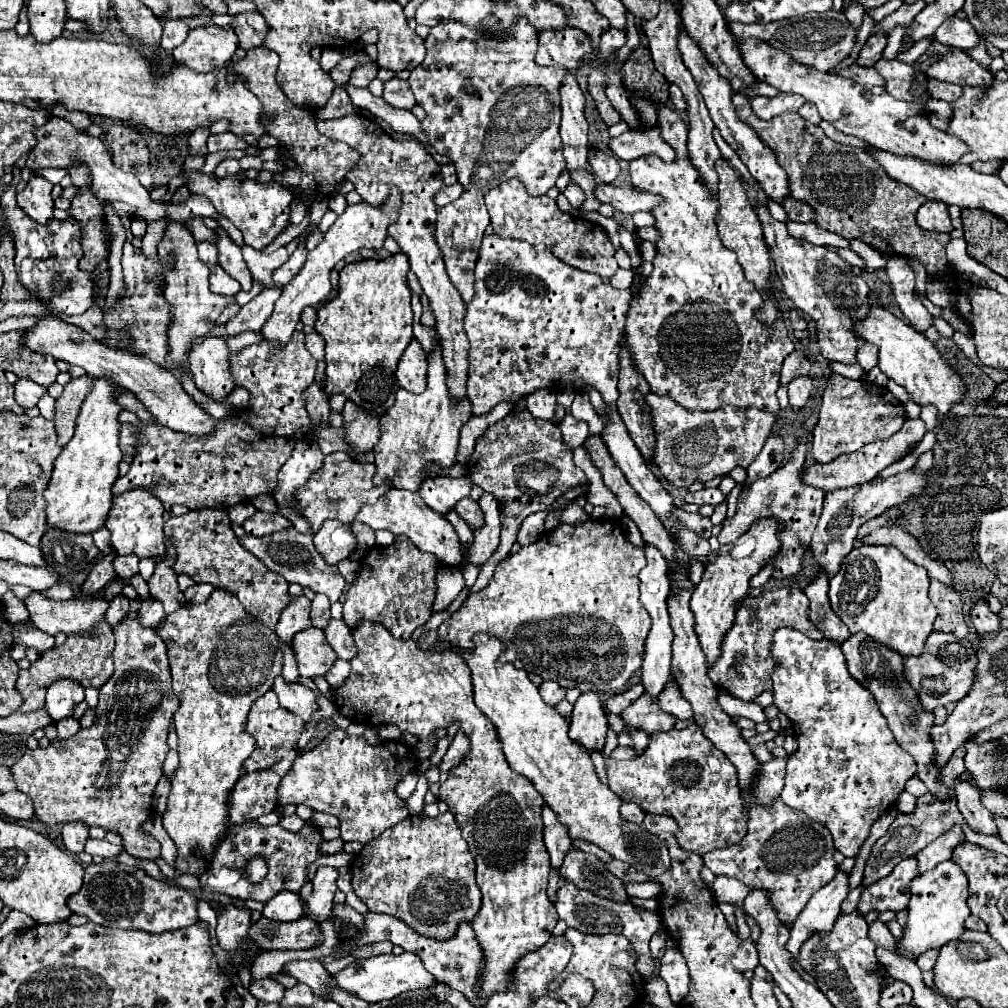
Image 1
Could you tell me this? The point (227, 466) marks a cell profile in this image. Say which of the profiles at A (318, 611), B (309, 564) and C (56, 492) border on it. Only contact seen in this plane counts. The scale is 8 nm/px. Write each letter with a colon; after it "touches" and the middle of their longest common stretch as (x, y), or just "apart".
A: apart
B: apart
C: touches (118, 401)

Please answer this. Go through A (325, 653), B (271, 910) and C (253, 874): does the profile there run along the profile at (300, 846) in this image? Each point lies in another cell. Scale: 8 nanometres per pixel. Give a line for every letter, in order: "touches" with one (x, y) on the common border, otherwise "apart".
A: apart
B: touches (282, 890)
C: touches (265, 874)

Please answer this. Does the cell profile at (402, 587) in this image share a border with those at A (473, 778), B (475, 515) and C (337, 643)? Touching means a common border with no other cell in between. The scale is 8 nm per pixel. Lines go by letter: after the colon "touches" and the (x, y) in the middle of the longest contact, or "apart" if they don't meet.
A: touches (383, 627)
B: apart
C: touches (347, 624)

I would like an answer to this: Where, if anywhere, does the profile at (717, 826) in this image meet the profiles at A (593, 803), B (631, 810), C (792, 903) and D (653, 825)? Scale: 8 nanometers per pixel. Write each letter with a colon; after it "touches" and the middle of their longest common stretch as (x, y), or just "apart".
A: touches (614, 792)
B: touches (636, 804)
C: touches (733, 844)
D: touches (666, 816)

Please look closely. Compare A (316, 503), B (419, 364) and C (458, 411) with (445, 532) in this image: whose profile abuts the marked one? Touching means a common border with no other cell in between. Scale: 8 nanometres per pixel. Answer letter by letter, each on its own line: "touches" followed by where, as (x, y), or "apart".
A: touches (370, 504)
B: apart
C: touches (403, 489)

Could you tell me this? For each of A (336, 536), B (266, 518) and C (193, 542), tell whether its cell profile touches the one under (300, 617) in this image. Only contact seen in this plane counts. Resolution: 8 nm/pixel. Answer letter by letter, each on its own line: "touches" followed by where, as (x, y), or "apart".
A: apart
B: apart
C: touches (281, 613)

